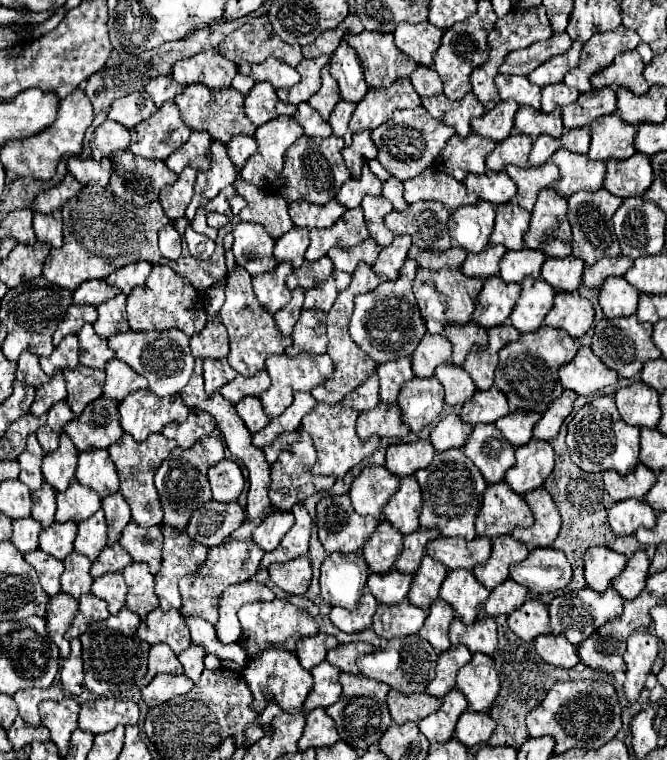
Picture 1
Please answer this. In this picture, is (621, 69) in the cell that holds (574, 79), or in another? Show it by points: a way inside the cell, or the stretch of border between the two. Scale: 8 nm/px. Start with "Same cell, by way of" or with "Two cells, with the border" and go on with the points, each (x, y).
Two cells, with the border (593, 89), (592, 84), (590, 84), (590, 78), (596, 72), (601, 72), (604, 68), (610, 67), (613, 64), (614, 58), (620, 52), (629, 51)

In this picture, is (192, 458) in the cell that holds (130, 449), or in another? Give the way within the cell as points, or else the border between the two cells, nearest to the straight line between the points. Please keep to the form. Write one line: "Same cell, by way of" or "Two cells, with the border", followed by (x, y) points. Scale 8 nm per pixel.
Two cells, with the border (163, 524), (163, 508), (155, 485), (155, 473), (160, 464), (164, 462), (170, 455), (170, 452), (177, 448), (177, 446)

